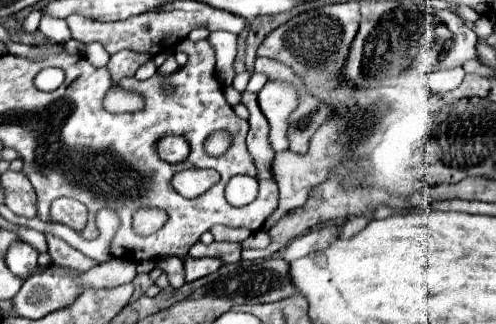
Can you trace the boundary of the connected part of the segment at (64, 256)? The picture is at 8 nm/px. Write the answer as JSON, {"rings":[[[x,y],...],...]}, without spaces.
{"rings":[[[45,233],[45,237],[47,237],[47,243],[49,243],[49,255],[57,265],[75,267],[75,269],[81,269],[81,271],[87,271],[89,267],[97,265],[93,259],[85,257],[81,251],[77,251],[75,247],[65,243],[61,237],[57,237],[53,233]]]}

